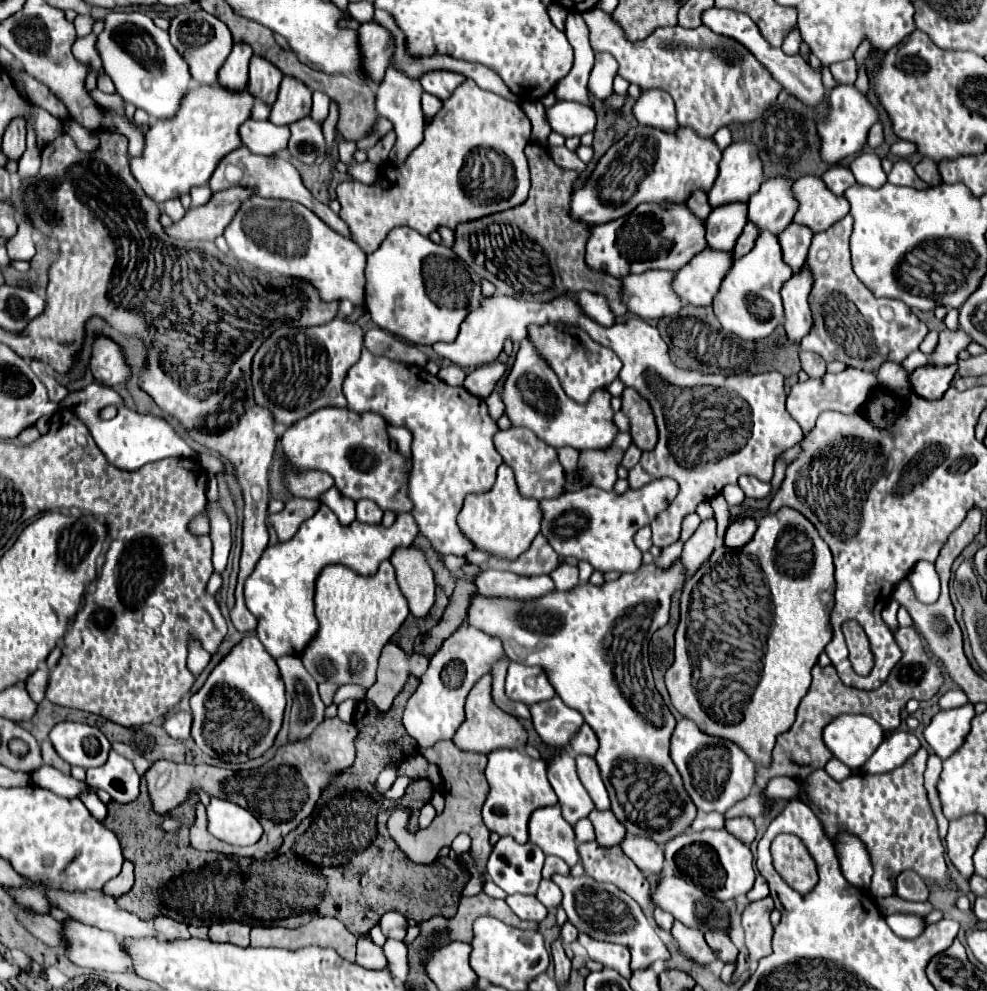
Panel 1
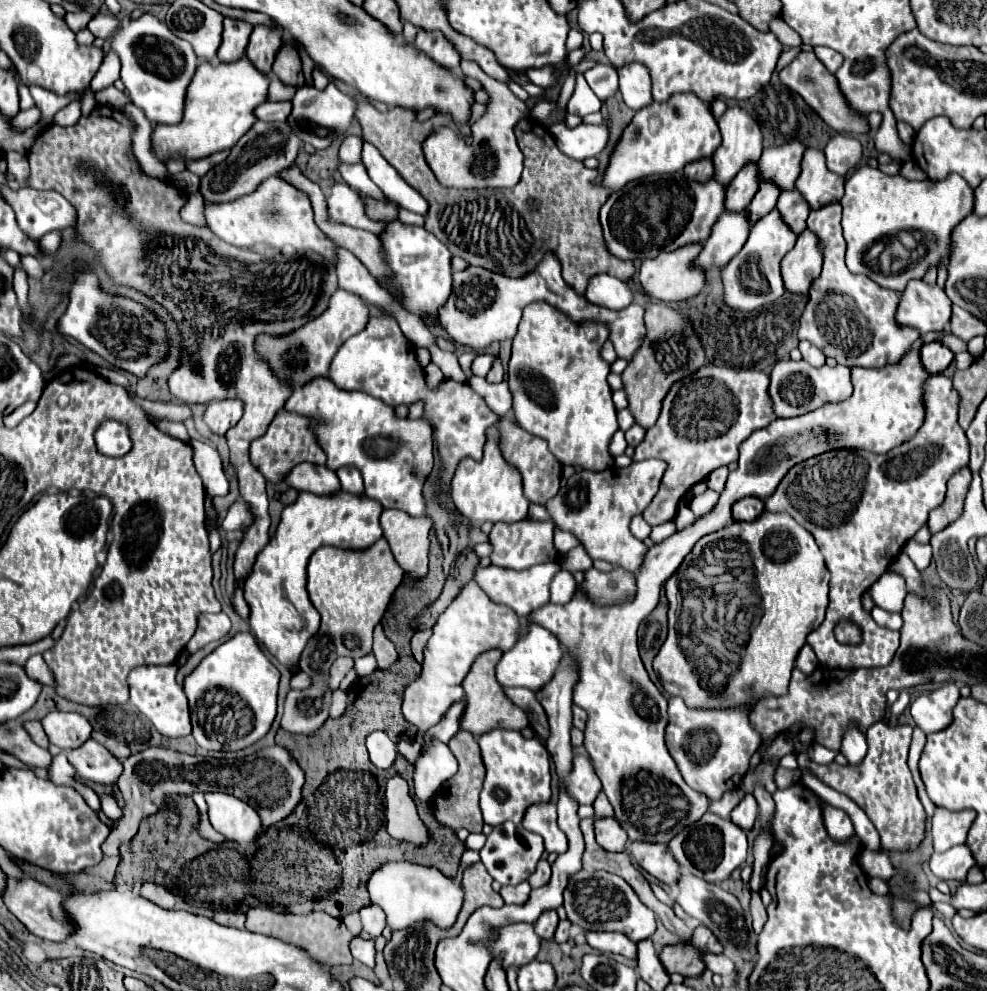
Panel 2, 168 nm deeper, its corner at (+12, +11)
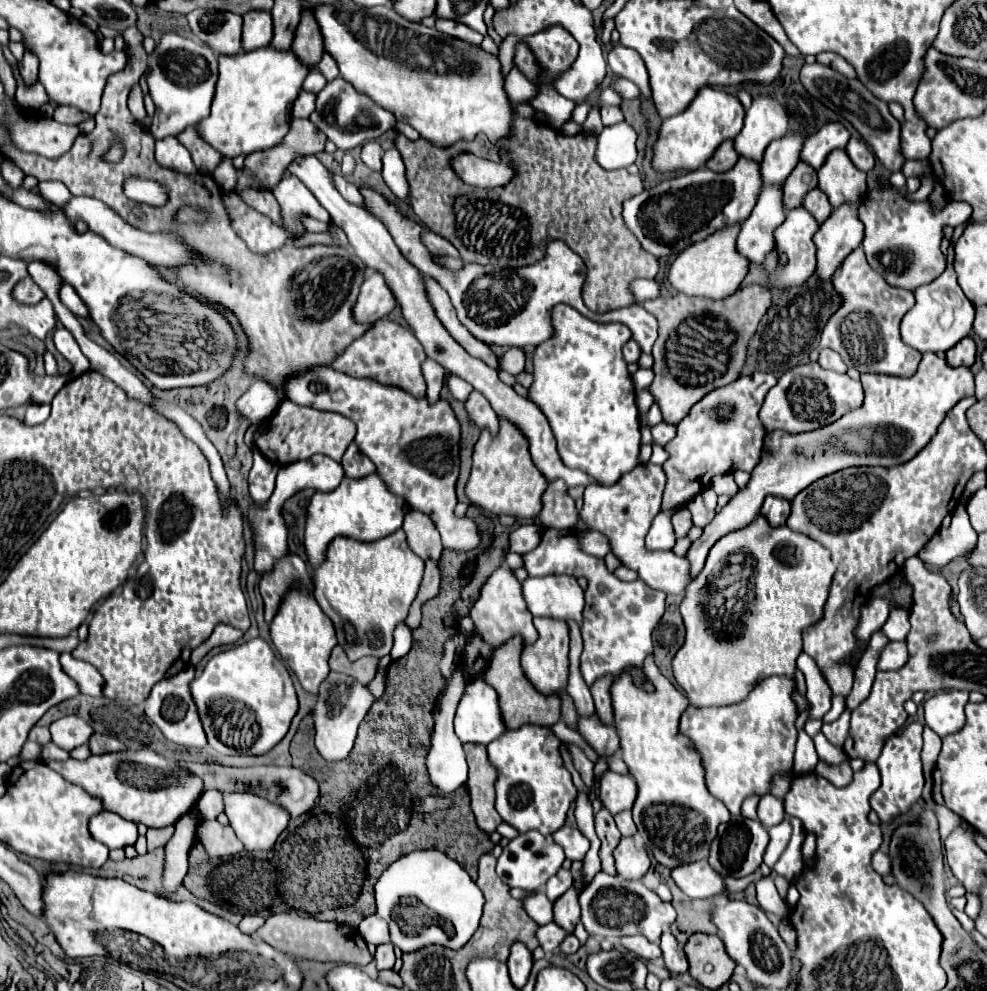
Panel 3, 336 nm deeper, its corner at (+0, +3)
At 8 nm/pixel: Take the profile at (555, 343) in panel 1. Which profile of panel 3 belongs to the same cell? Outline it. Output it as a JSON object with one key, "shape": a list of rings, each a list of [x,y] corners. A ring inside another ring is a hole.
{"shape":[[[633,338],[623,346],[623,356],[625,356],[627,362],[637,362],[637,360],[639,360],[639,356],[641,356],[641,348],[639,348],[639,344],[635,344]]]}

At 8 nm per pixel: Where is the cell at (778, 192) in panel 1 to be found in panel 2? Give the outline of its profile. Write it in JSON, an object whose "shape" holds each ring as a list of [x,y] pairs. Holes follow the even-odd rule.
{"shape":[[[791,142],[763,150],[757,162],[759,182],[773,182],[783,192],[795,188],[795,180],[801,172],[803,152],[805,146],[801,142]]]}

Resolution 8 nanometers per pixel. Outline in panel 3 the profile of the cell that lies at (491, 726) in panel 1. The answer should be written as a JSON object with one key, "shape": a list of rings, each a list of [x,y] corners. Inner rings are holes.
{"shape":[[[513,636],[513,640],[507,640],[507,644],[499,646],[493,652],[493,658],[491,658],[491,664],[487,670],[487,682],[499,694],[499,706],[501,706],[503,720],[509,730],[515,730],[523,724],[553,726],[561,718],[561,700],[559,700],[559,696],[543,696],[541,692],[535,692],[535,686],[527,680],[527,676],[523,676],[521,652],[523,652],[523,638]]]}

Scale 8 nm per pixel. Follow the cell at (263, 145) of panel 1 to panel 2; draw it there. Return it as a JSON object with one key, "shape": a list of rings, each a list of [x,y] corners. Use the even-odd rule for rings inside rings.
{"shape":[[[265,102],[259,108],[255,108],[257,120],[267,120],[267,122],[283,122],[287,120],[291,112],[289,102]]]}

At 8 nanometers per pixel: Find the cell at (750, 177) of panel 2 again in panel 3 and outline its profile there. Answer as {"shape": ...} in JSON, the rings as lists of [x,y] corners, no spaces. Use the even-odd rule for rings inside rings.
{"shape":[[[795,132],[795,134],[785,134],[783,138],[773,140],[767,146],[765,156],[761,160],[761,176],[763,176],[765,186],[787,180],[787,176],[799,162],[799,152],[803,150],[803,140],[805,140],[805,136]]]}

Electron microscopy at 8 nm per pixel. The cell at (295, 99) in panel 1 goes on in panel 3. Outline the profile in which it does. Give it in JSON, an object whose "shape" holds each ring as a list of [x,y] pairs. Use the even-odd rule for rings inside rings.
{"shape":[[[305,8],[301,14],[301,22],[295,30],[295,38],[293,38],[293,46],[295,54],[299,56],[301,62],[311,64],[315,68],[315,64],[321,60],[323,54],[323,34],[319,32],[319,24],[311,12],[311,8]]]}

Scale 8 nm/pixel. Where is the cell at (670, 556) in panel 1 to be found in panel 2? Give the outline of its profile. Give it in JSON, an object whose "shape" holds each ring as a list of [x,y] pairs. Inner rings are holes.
{"shape":[[[681,506],[681,510],[679,510],[677,516],[675,516],[675,526],[677,526],[677,530],[683,530],[683,528],[691,526],[695,520],[697,520],[697,518],[695,518],[695,514],[689,510],[689,506]]]}

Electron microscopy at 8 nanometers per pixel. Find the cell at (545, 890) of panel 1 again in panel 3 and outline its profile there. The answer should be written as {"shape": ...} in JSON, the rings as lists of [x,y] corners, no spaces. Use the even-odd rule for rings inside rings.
{"shape":[[[561,868],[553,878],[549,878],[547,886],[545,886],[545,894],[551,902],[555,902],[559,896],[563,896],[563,892],[567,892],[573,884],[573,874],[565,868]]]}

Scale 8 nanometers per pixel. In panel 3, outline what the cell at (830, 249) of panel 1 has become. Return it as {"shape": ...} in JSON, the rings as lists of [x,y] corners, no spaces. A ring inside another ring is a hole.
{"shape":[[[863,248],[853,250],[841,264],[841,272],[835,276],[835,288],[839,290],[839,294],[843,296],[843,306],[839,308],[839,312],[835,312],[835,316],[829,318],[829,322],[825,324],[825,330],[821,334],[821,348],[831,348],[835,352],[839,352],[839,356],[843,358],[843,362],[849,368],[857,368],[859,372],[877,372],[877,374],[891,374],[891,376],[913,376],[917,370],[917,364],[921,360],[921,354],[913,348],[909,348],[899,334],[899,324],[901,318],[911,310],[911,306],[915,304],[915,296],[913,292],[907,292],[903,288],[895,288],[889,286],[865,260],[865,252]]]}

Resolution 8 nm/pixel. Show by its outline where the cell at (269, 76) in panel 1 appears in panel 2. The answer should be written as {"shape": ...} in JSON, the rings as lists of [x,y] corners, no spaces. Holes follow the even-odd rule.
{"shape":[[[255,26],[253,34],[249,38],[249,46],[245,56],[251,60],[251,64],[255,64],[255,68],[259,68],[259,72],[271,72],[275,54],[279,52],[283,40],[281,40],[281,28],[277,26],[275,30],[267,28],[267,26]]]}

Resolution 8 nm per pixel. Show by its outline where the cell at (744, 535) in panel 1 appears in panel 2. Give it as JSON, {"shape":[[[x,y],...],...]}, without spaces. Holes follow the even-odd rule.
{"shape":[[[749,496],[749,498],[743,498],[743,500],[735,502],[731,512],[733,512],[735,522],[751,522],[763,512],[763,502],[755,496]]]}

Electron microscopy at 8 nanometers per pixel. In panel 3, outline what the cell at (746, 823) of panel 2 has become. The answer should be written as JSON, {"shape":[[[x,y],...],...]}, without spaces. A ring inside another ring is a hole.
{"shape":[[[765,794],[759,800],[759,808],[757,808],[759,820],[765,824],[765,828],[771,828],[779,822],[783,822],[785,818],[785,808],[783,808],[783,798],[777,798],[773,794]]]}

